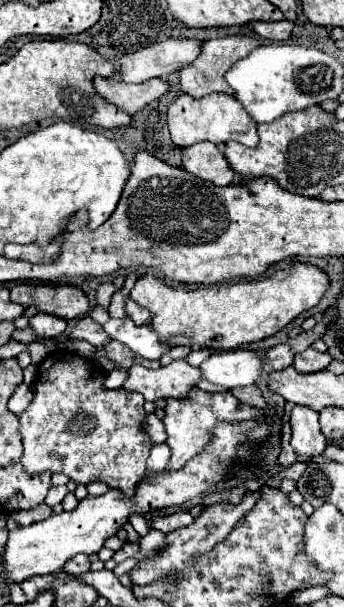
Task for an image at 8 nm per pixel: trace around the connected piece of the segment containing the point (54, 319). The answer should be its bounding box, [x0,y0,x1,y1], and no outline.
[29,314,67,338]

